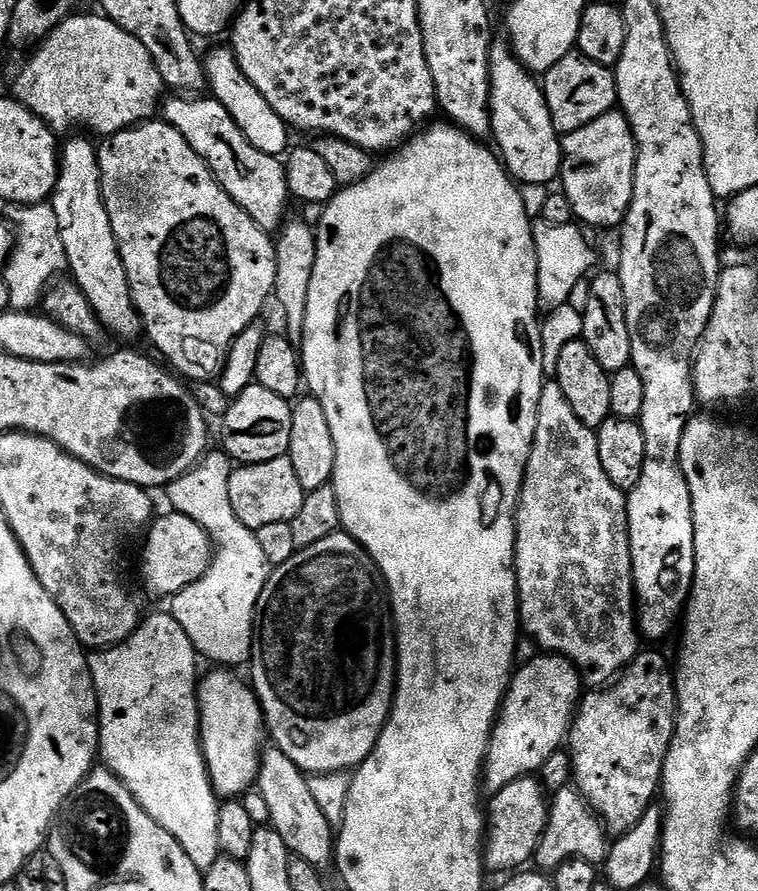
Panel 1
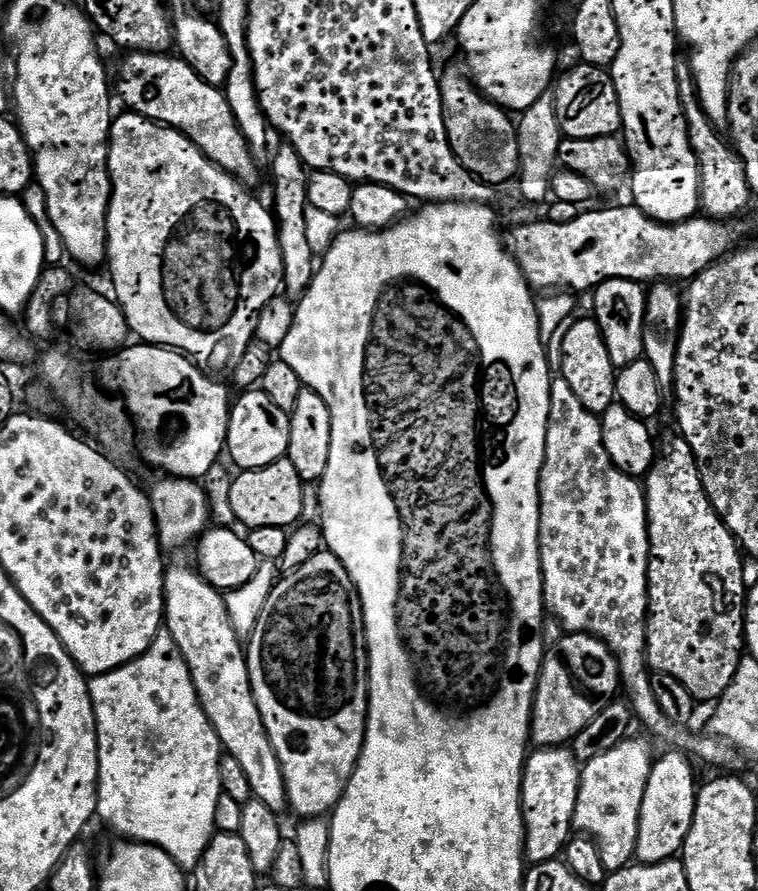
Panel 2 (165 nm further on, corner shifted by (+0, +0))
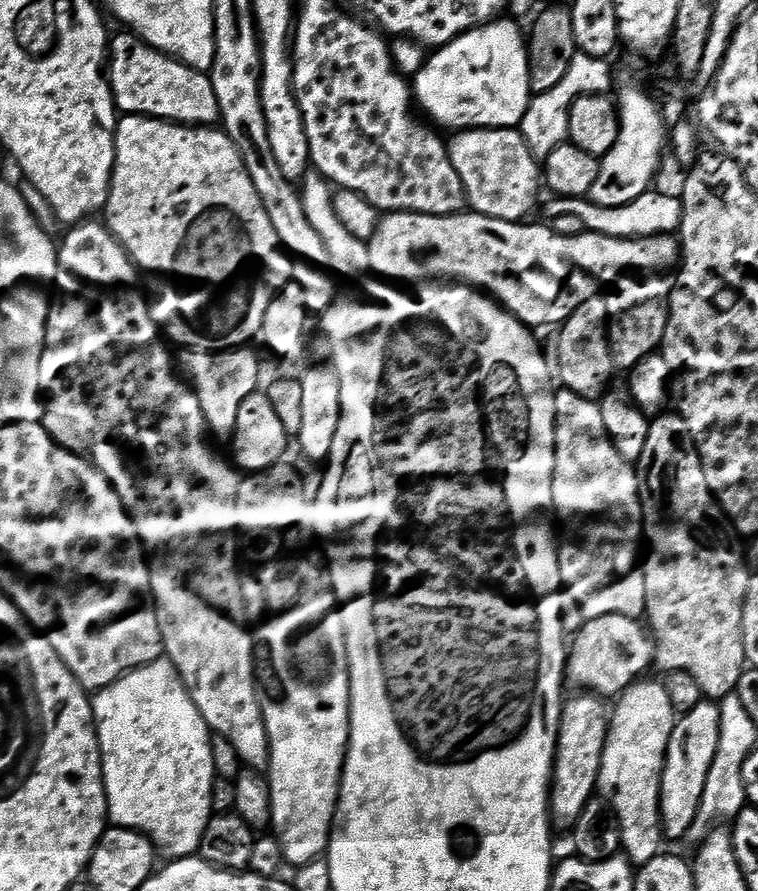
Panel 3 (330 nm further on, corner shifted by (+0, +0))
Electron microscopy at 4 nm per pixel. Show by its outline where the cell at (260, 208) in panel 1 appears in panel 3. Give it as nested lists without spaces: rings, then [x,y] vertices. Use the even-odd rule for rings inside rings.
[[[124,34],[128,36],[113,35],[110,40],[110,63],[106,68],[106,75],[108,83],[112,86],[112,98],[116,101],[117,109],[121,113],[131,114],[134,116],[150,116],[158,120],[166,120],[175,122],[177,124],[187,124],[189,126],[212,126],[220,119],[220,111],[218,110],[218,97],[214,94],[214,86],[212,85],[212,78],[209,73],[199,72],[194,70],[189,64],[183,64],[181,60],[177,60],[175,56],[168,56],[164,52],[159,52],[157,48],[152,48],[150,45],[144,43],[139,36],[135,34]]]

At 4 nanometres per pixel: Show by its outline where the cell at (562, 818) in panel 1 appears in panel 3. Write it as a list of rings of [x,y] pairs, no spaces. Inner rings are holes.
[[[648,679],[631,684],[615,701],[616,709],[613,707],[610,712],[608,741],[596,783],[599,795],[620,824],[623,855],[636,866],[661,855],[663,848],[660,847],[666,844],[660,824],[660,783],[670,734],[678,719],[667,687]]]

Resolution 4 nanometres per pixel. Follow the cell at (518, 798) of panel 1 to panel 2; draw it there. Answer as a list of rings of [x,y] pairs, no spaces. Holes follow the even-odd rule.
[[[571,747],[536,748],[524,761],[520,805],[524,811],[524,855],[529,865],[557,859],[574,835],[574,806],[580,789],[581,761]]]

